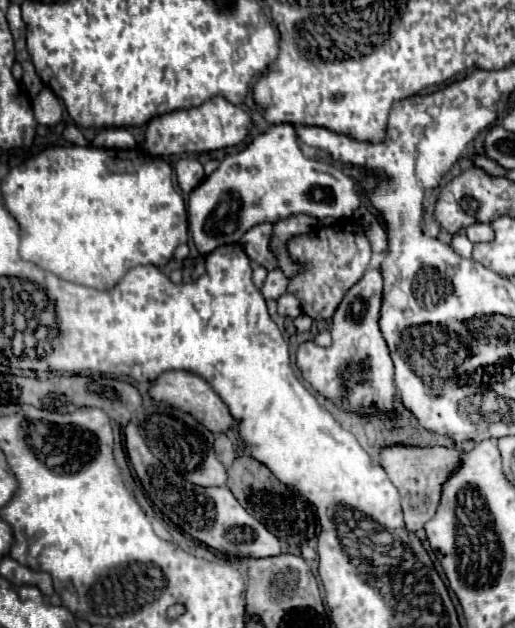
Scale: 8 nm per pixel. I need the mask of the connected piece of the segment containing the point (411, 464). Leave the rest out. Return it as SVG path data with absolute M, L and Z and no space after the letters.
M390 444L378 450L380 466L386 470L388 478L392 480L392 484L398 488L402 496L404 522L408 530L412 532L420 530L436 514L442 498L444 482L452 476L452 472L460 468L462 454L464 450L460 450L458 446L422 448L422 446L410 446L410 444Z

